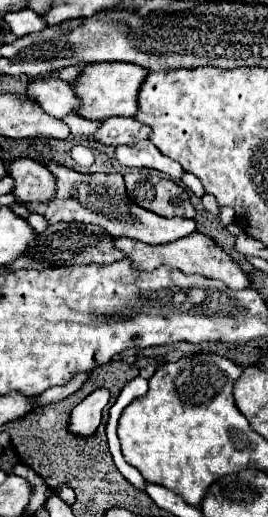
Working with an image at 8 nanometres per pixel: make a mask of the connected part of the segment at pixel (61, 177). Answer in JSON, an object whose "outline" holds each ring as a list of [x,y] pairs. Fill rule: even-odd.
{"outline":[[[35,158],[37,162],[45,164],[45,168],[57,178],[57,194],[53,200],[49,202],[21,202],[17,200],[19,204],[23,204],[31,214],[41,214],[47,218],[47,224],[57,224],[61,220],[65,222],[71,222],[71,220],[77,220],[77,222],[85,222],[85,224],[97,224],[101,228],[107,230],[107,234],[111,234],[113,238],[119,238],[119,236],[125,236],[125,238],[133,238],[133,240],[139,240],[139,242],[145,242],[145,244],[165,244],[165,242],[173,242],[177,238],[183,238],[183,236],[189,236],[197,230],[197,224],[195,220],[187,220],[187,218],[159,218],[157,214],[151,214],[149,210],[133,204],[127,196],[127,190],[125,190],[125,182],[123,182],[123,176],[121,174],[81,174],[81,172],[75,172],[51,158]]]}

